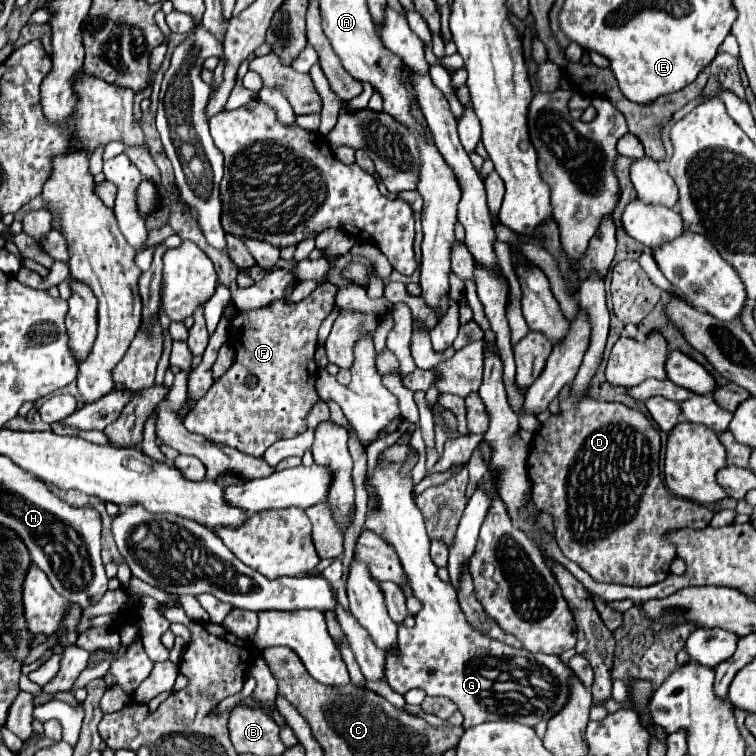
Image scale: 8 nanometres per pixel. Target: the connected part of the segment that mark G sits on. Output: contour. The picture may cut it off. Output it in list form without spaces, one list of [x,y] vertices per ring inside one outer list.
[[[410,441],[386,447],[378,455],[376,467],[372,471],[366,471],[366,479],[364,479],[368,495],[376,497],[376,505],[372,509],[368,509],[366,527],[396,549],[396,553],[402,561],[402,567],[408,575],[414,597],[418,597],[422,601],[422,611],[414,617],[416,625],[412,629],[398,627],[398,641],[396,641],[398,653],[386,655],[386,665],[384,665],[386,681],[400,695],[418,687],[418,689],[424,689],[428,695],[452,699],[464,715],[464,725],[462,725],[464,729],[476,727],[486,721],[498,721],[498,719],[516,721],[516,723],[524,723],[528,727],[536,727],[540,721],[548,721],[548,719],[552,719],[552,715],[558,715],[562,711],[564,703],[568,701],[568,691],[570,691],[568,679],[572,677],[572,671],[554,655],[530,653],[526,649],[510,647],[502,641],[482,635],[472,625],[468,625],[468,621],[456,601],[456,589],[450,583],[444,583],[438,579],[438,575],[436,575],[438,569],[432,563],[430,553],[428,553],[430,539],[424,529],[424,517],[420,515],[418,507],[412,501],[412,487],[414,487],[412,471],[408,471],[408,473],[402,471],[402,467],[408,461],[412,451],[418,457],[418,451],[410,445]]]

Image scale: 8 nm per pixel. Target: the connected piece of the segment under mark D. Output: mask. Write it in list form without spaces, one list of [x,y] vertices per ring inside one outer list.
[[[570,395],[566,401],[560,401],[560,413],[550,415],[550,419],[536,429],[528,455],[534,505],[554,517],[560,551],[600,583],[646,587],[666,579],[670,563],[676,557],[676,547],[666,543],[664,535],[684,527],[704,529],[714,517],[708,507],[690,499],[680,499],[680,505],[670,507],[672,495],[660,479],[658,453],[660,433],[640,411],[622,403],[606,403],[590,397],[572,399]]]

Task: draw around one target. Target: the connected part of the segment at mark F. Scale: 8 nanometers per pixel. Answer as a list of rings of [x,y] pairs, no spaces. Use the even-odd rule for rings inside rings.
[[[324,283],[316,287],[310,293],[310,299],[304,299],[302,303],[286,305],[284,299],[276,301],[270,307],[258,309],[258,311],[238,311],[234,313],[230,321],[230,341],[236,351],[236,359],[232,367],[222,375],[220,381],[216,381],[210,391],[196,403],[196,407],[188,413],[184,419],[184,427],[192,433],[198,433],[214,443],[224,443],[228,447],[234,447],[242,453],[248,453],[252,457],[262,457],[266,447],[280,441],[290,439],[308,429],[306,415],[320,401],[316,393],[316,375],[318,367],[314,363],[314,351],[316,351],[316,333],[320,329],[320,323],[330,315],[334,307],[336,287],[332,283]],[[250,375],[256,375],[258,383],[256,387],[248,387],[246,379]]]

